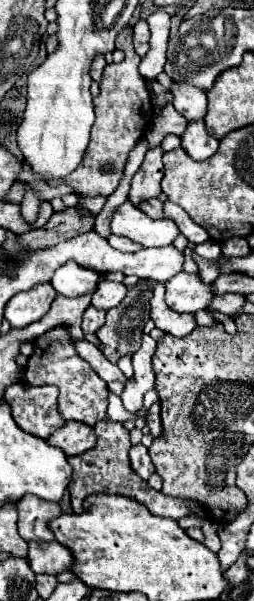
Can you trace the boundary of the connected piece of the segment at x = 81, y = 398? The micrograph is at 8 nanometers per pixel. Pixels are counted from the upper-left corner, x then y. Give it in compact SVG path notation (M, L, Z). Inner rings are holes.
M54 328L52 332L46 332L34 342L34 354L28 358L28 366L24 370L24 382L38 386L38 384L58 384L60 388L60 414L64 420L78 420L88 426L94 426L96 422L106 418L108 408L108 384L90 368L86 360L82 360L76 350L74 342L66 328ZM58 376L58 382L56 382ZM88 392L88 396L86 396ZM86 398L90 402L90 410L86 412Z

